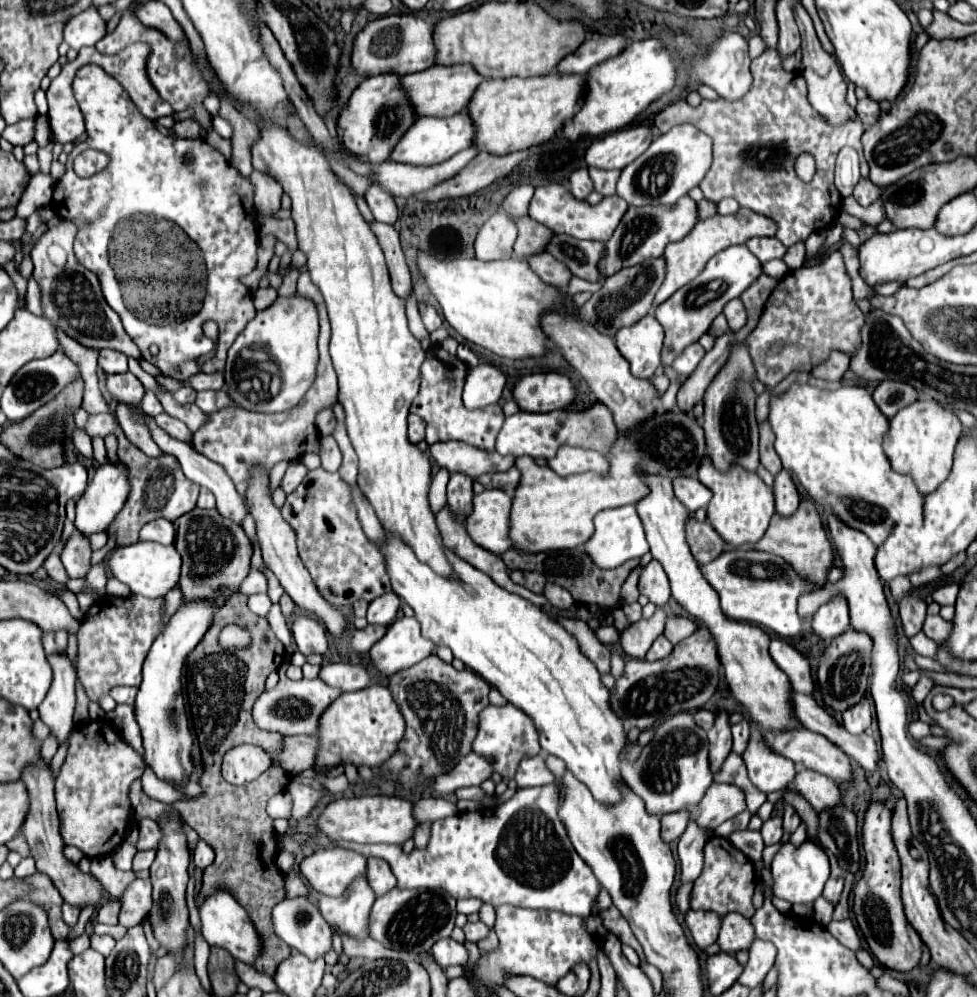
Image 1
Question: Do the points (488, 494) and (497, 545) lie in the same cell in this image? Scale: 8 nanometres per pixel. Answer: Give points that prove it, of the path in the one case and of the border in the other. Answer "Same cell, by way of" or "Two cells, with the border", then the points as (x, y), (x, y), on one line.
Same cell, by way of (491, 532)

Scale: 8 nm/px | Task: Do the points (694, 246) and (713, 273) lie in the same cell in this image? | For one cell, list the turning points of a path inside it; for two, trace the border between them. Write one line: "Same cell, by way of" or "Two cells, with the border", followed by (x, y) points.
Two cells, with the border (654, 306), (664, 303), (683, 285), (693, 281), (699, 273), (703, 272), (707, 263), (717, 253), (727, 249), (727, 247), (745, 244)

